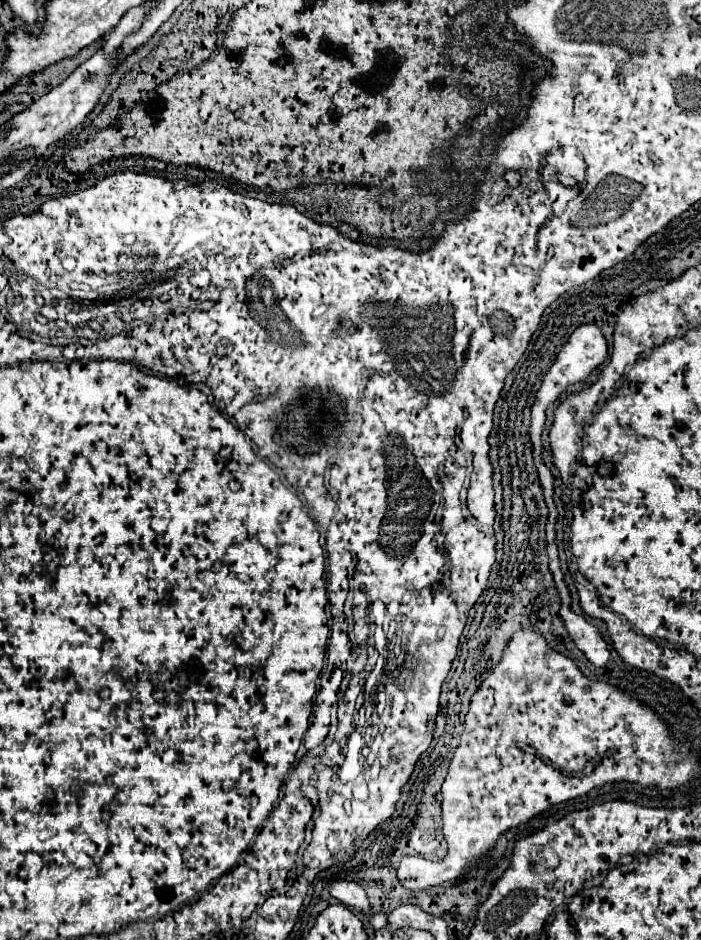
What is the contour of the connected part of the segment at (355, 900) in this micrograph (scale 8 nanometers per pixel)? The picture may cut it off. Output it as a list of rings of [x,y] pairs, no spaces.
[[[336,881],[336,883],[332,883],[330,893],[332,893],[332,897],[342,901],[344,905],[350,905],[356,911],[368,913],[368,909],[370,909],[370,903],[368,903],[364,889],[354,881]]]

